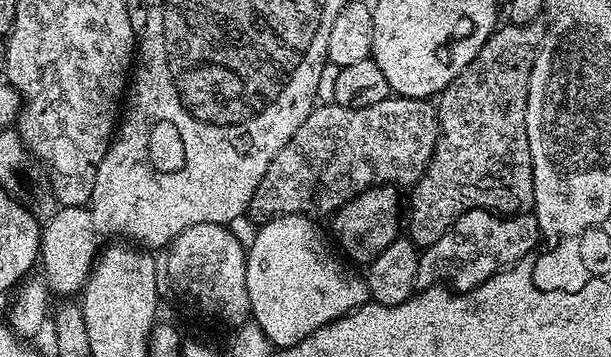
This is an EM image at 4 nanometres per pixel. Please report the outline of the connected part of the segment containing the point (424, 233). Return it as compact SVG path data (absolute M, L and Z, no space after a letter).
M543 21L522 24L521 26L512 26L509 34L500 34L494 32L482 44L478 56L466 64L466 68L460 73L445 90L438 95L438 105L436 106L436 115L440 121L440 135L436 141L436 147L432 153L432 160L424 170L424 175L418 179L415 186L411 187L410 194L412 199L406 202L406 234L411 238L412 243L417 248L427 248L444 235L451 228L454 220L462 216L467 210L491 210L501 216L518 214L527 211L532 206L534 200L534 180L532 179L532 157L530 156L530 140L526 136L526 100L528 99L528 85L530 84L530 72L534 68L534 60L537 52L540 51L540 42L544 39L545 23Z

